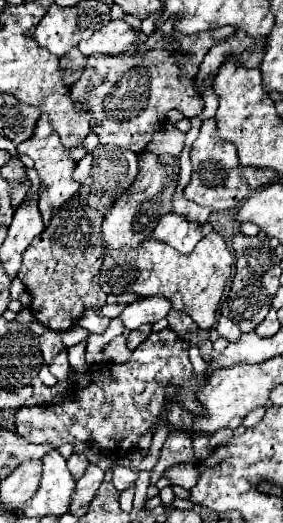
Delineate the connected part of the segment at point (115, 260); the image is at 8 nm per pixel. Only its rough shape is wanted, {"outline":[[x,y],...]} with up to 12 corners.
{"outline":[[218,232],[188,256],[148,236],[108,250],[106,294],[164,296],[210,330],[232,256]]}

